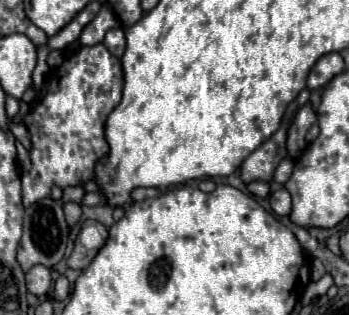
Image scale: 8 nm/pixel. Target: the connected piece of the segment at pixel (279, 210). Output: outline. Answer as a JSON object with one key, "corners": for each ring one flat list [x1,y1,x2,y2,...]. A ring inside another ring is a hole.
{"corners":[[287,189,273,191,273,193,269,195,269,203,271,203,271,209,273,209,277,215,281,215,281,217,285,217,285,215,291,213,291,195,287,193]]}

